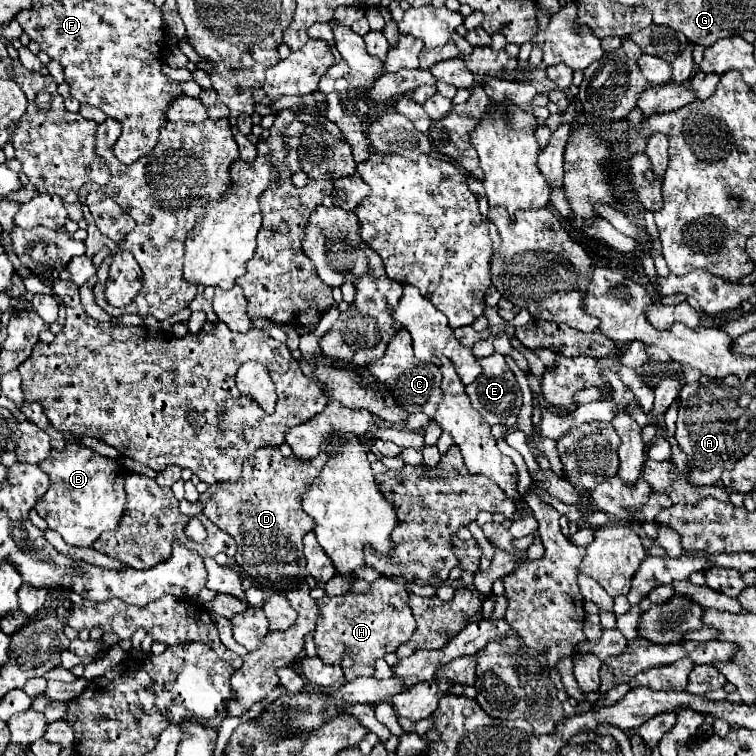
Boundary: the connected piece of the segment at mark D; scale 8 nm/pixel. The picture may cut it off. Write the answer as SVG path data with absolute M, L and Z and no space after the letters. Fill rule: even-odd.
M266 446L256 450L242 468L242 474L234 482L218 482L208 486L208 490L200 496L200 502L204 504L204 514L224 532L228 532L238 548L244 548L242 552L242 570L252 578L254 586L260 590L272 590L278 594L284 594L292 588L296 580L304 580L304 568L306 568L306 558L304 558L304 544L302 538L306 532L314 528L312 518L302 510L302 494L306 492L306 486L310 484L310 478L316 478L326 462L326 456L320 454L312 460L300 460L298 456L282 456L282 452L276 446Z

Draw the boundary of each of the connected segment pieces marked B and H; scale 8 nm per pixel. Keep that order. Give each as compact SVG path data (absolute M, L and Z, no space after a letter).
M68 446L64 450L52 450L50 458L40 464L50 476L48 492L36 500L34 510L48 522L48 528L56 530L64 542L74 546L92 546L106 530L114 530L126 512L124 476L116 460L96 454L86 446Z
M380 576L376 582L372 582L368 592L324 596L316 600L316 604L320 610L314 630L316 654L322 658L322 662L334 662L334 658L342 658L340 666L348 682L360 676L372 676L376 658L396 652L396 648L408 642L416 630L416 620L408 606L406 588L390 582L386 576Z

